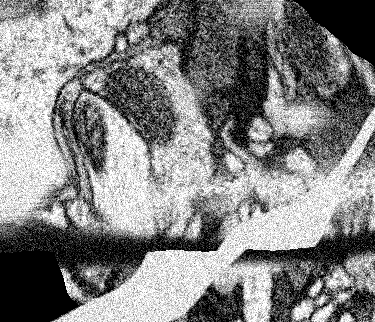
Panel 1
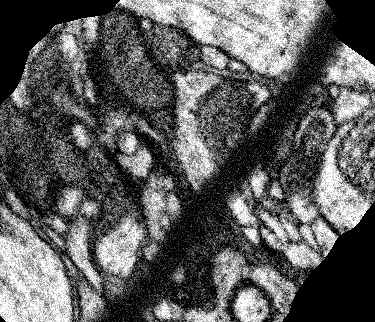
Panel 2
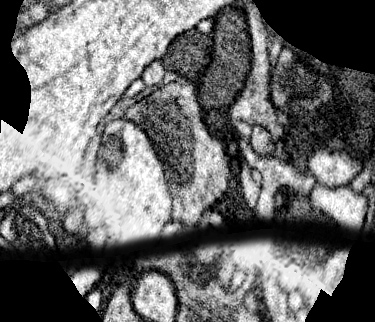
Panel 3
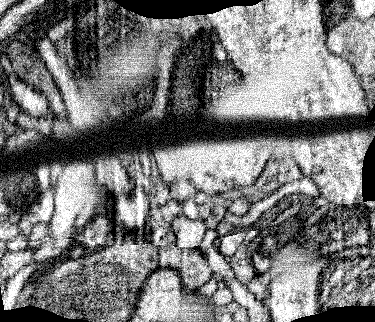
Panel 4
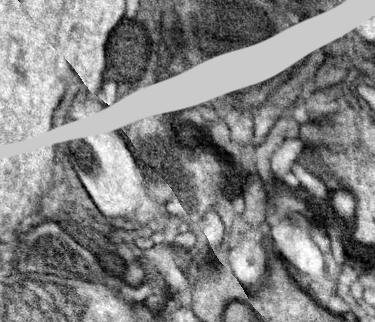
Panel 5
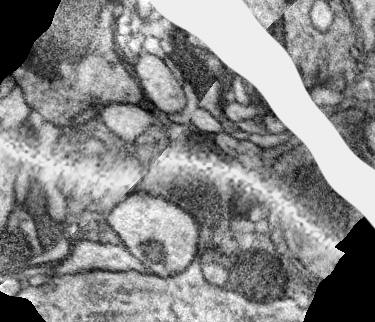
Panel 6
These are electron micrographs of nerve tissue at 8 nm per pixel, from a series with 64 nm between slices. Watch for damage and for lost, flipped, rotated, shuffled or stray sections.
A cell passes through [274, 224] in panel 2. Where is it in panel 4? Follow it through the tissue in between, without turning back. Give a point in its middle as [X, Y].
[224, 297]

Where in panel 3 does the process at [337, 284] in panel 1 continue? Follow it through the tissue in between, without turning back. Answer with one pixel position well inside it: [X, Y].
[335, 264]

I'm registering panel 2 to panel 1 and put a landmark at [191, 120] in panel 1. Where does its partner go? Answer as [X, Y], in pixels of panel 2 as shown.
[187, 134]

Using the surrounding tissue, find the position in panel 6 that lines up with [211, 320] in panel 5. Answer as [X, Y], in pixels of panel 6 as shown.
[28, 87]

